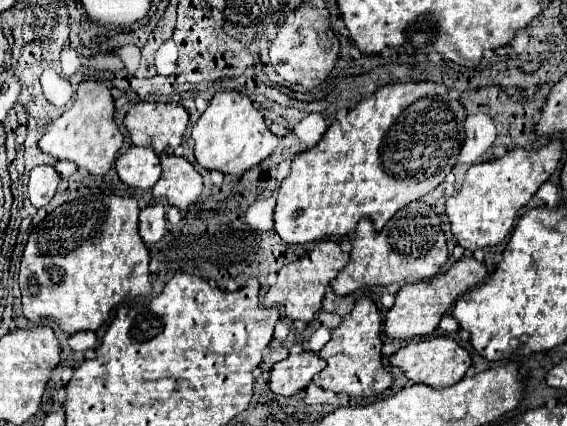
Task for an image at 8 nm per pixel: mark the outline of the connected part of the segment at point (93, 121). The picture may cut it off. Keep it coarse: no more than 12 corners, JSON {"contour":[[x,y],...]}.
{"contour":[[83,81],[39,149],[91,175],[115,163],[123,135],[109,89]]}

